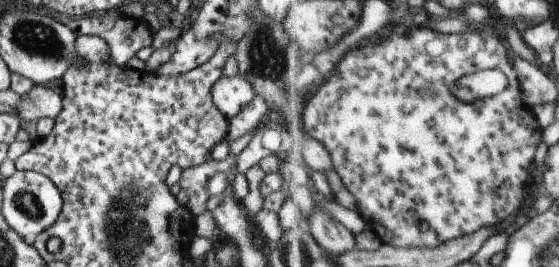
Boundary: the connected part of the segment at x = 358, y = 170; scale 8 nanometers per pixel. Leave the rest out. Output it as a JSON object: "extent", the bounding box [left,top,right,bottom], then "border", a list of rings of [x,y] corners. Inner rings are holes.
{"extent":[304,25,543,249],"border":[[[488,25],[488,27],[480,29],[480,31],[470,27],[459,34],[444,34],[428,27],[412,31],[409,37],[388,31],[384,31],[380,35],[385,38],[385,41],[380,41],[376,45],[363,45],[356,50],[352,50],[343,57],[336,70],[328,78],[314,82],[308,92],[304,112],[305,129],[308,131],[308,135],[314,135],[314,137],[318,138],[318,141],[322,141],[330,149],[330,153],[334,157],[334,163],[336,163],[336,170],[341,176],[345,187],[355,196],[358,210],[364,219],[386,244],[397,248],[428,247],[430,249],[442,247],[442,245],[453,242],[455,239],[465,235],[476,234],[477,231],[484,229],[484,227],[498,225],[508,215],[520,211],[524,201],[526,201],[526,185],[530,181],[530,167],[532,167],[532,163],[536,159],[536,153],[538,153],[538,147],[542,143],[543,128],[534,116],[532,108],[526,103],[525,95],[522,94],[522,89],[520,89],[521,79],[515,67],[514,55],[506,40],[496,35],[496,29],[492,25]],[[496,68],[503,69],[511,81],[510,88],[506,91],[494,97],[486,97],[486,99],[476,101],[476,103],[460,101],[454,95],[452,89],[463,77],[482,70]],[[428,87],[438,91],[436,99],[424,99],[422,97],[420,91],[424,91]]]}

